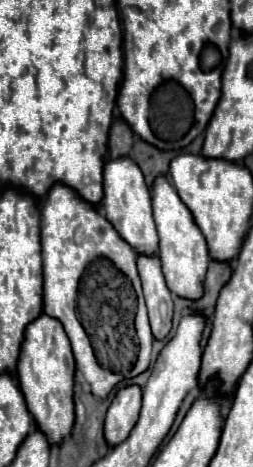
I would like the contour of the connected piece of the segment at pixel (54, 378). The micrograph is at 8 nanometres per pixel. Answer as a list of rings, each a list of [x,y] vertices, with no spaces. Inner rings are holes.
[[[41,313],[25,327],[21,353],[17,359],[17,379],[21,383],[29,413],[35,417],[41,431],[49,431],[49,439],[53,439],[53,445],[63,441],[73,429],[73,377],[75,359],[63,325],[57,319]]]

